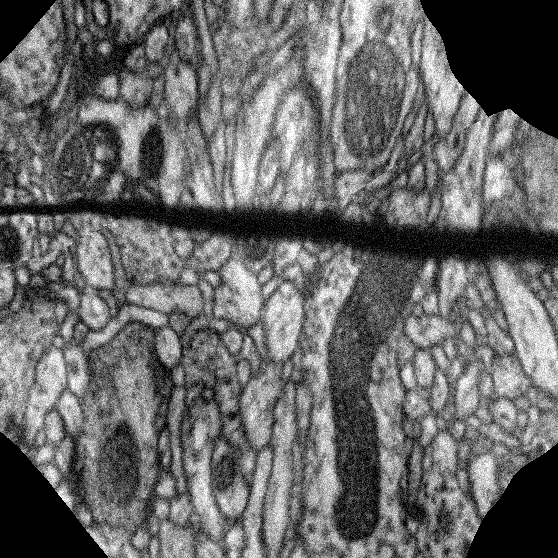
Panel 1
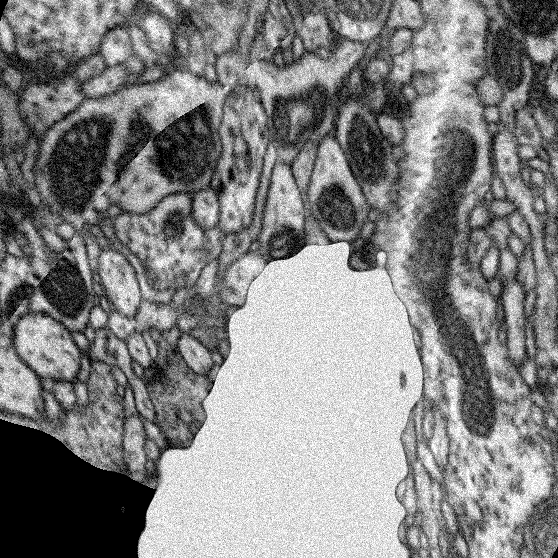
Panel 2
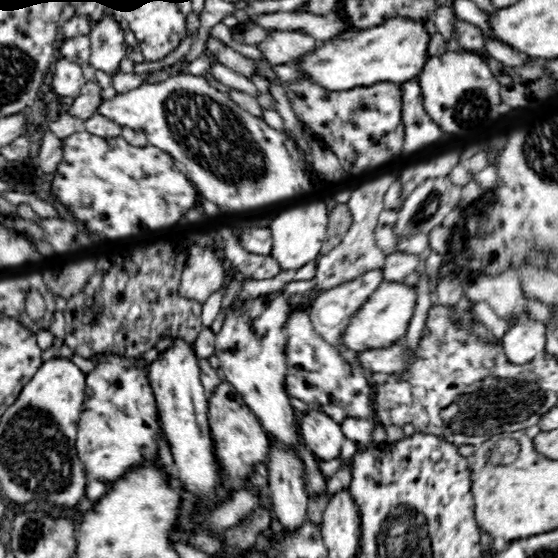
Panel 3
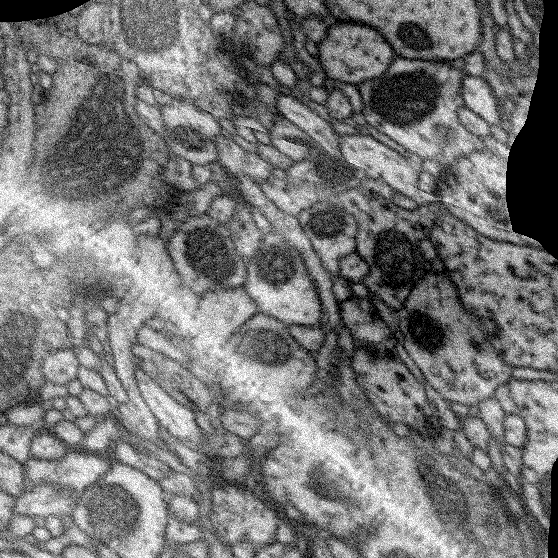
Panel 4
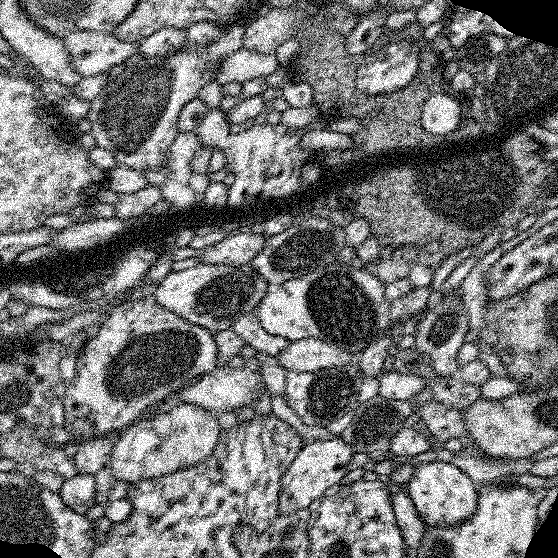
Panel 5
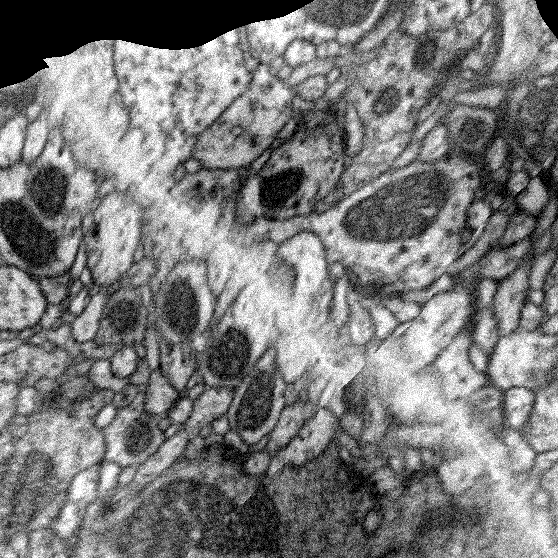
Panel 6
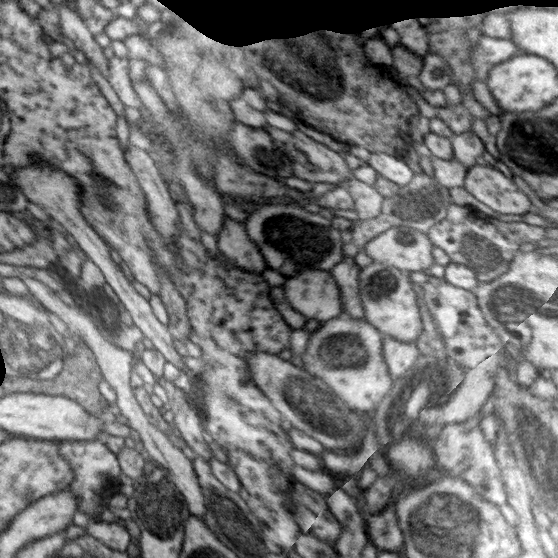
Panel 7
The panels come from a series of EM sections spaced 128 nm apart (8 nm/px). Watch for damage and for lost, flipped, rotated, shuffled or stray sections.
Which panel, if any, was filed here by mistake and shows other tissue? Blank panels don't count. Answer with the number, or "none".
3

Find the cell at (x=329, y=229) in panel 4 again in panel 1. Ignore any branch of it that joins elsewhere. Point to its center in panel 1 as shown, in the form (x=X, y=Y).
(x=238, y=297)

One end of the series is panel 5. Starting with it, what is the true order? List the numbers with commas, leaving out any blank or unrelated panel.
5, 6, 4, 7, 2, 1

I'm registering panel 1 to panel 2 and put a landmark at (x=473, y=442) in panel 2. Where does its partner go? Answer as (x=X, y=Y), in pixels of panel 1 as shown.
(x=343, y=551)

